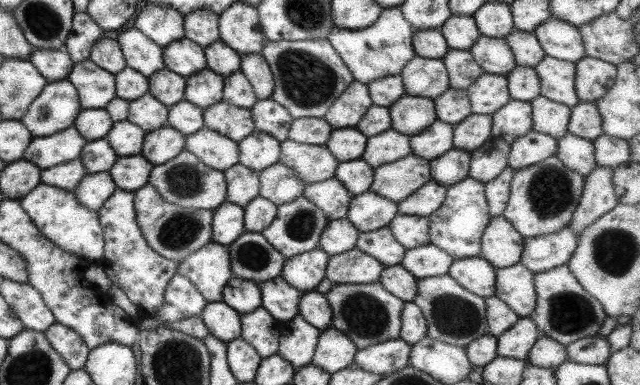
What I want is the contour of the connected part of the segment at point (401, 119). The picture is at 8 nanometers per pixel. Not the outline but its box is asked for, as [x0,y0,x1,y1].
[387,94,436,137]

